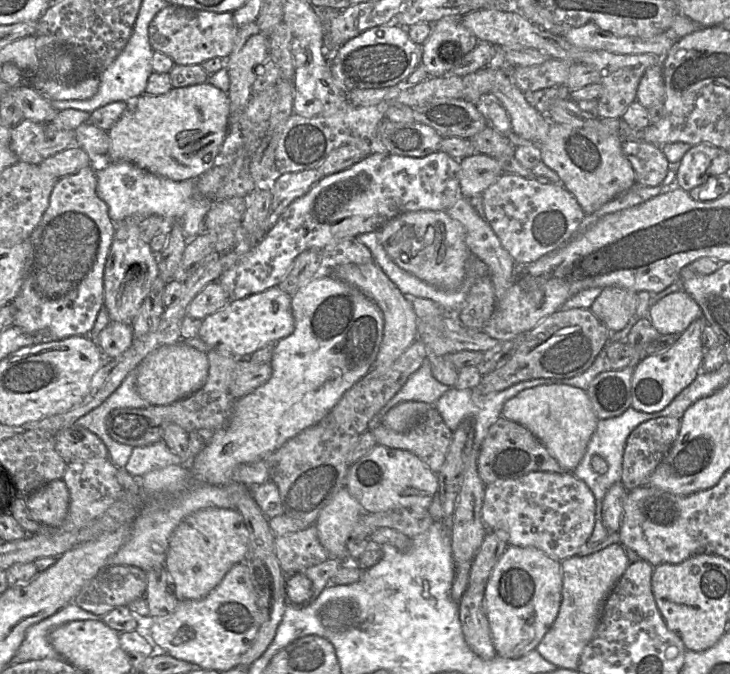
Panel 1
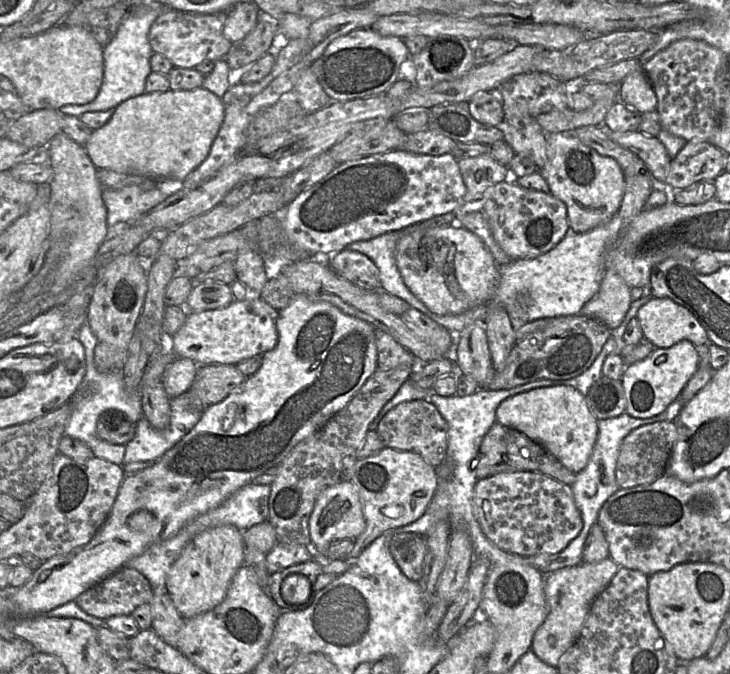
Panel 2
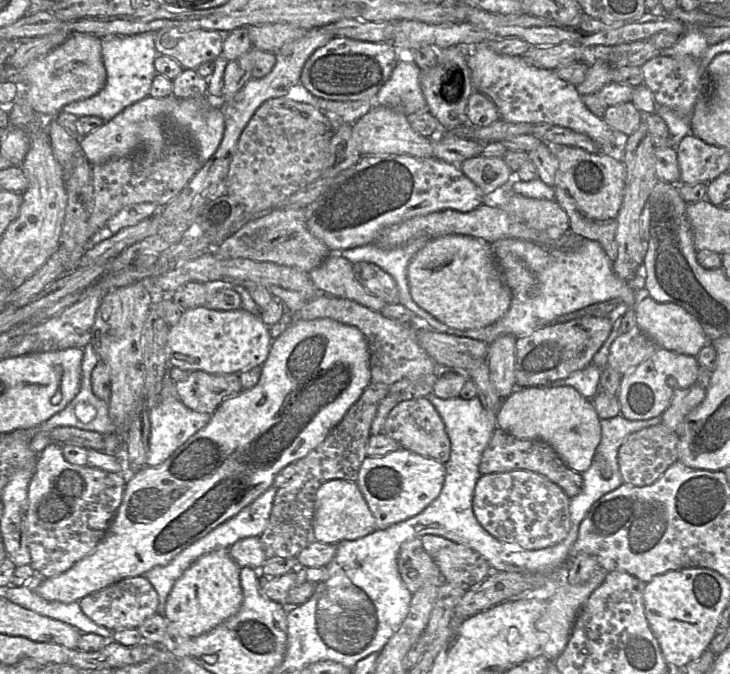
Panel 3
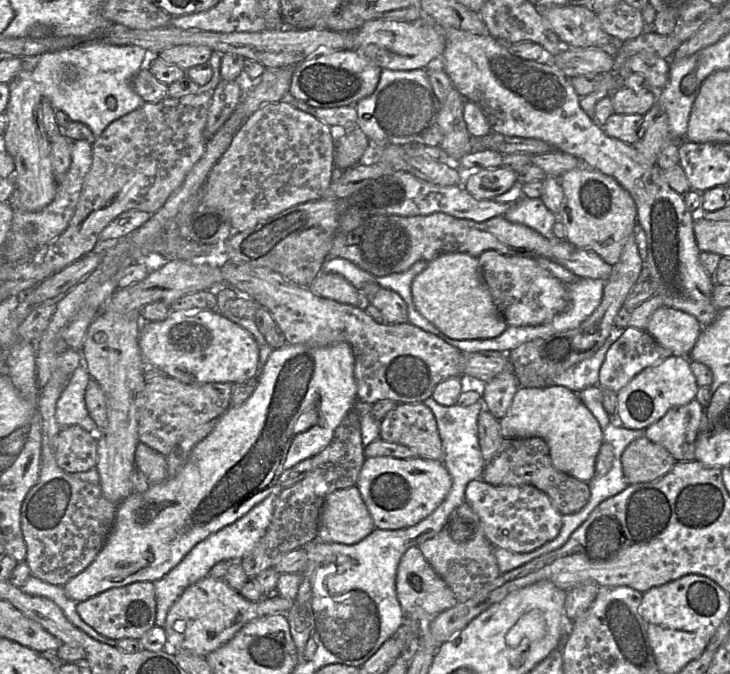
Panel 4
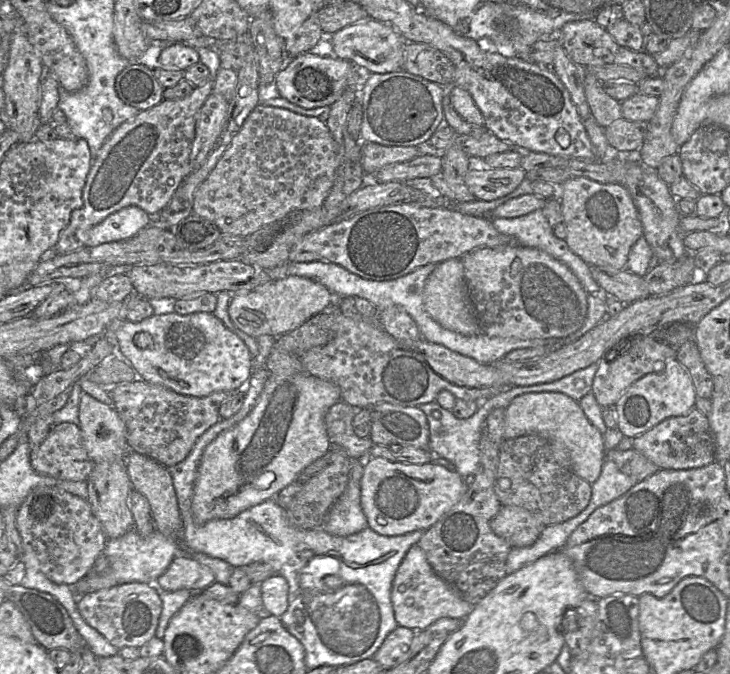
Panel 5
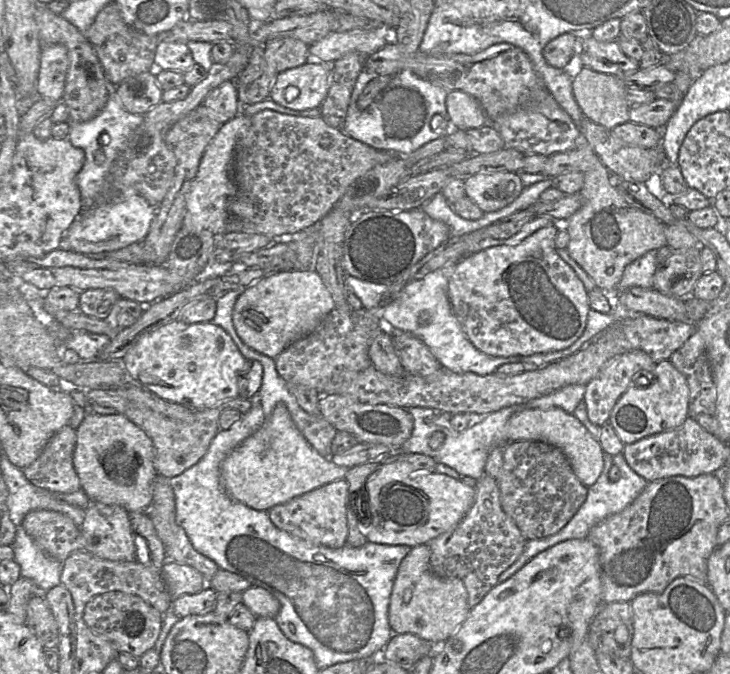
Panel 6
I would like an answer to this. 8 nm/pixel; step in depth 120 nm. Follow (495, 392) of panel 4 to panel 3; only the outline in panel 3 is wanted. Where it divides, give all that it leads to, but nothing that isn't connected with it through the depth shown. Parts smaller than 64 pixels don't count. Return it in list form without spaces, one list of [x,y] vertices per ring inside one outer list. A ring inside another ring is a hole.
[[[503,335],[488,345],[490,379],[499,397],[505,400],[516,388],[515,346],[517,338]]]

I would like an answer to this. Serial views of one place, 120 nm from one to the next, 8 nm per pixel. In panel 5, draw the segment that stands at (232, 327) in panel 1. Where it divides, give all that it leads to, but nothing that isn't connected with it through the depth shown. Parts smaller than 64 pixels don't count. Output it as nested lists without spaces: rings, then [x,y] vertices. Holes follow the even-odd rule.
[[[162,308],[155,315],[139,323],[116,319],[105,332],[112,332],[115,335],[118,353],[134,368],[139,378],[182,395],[205,397],[213,392],[237,390],[241,385],[248,384],[252,374],[251,354],[247,346],[213,313],[196,312],[180,315],[169,308]]]

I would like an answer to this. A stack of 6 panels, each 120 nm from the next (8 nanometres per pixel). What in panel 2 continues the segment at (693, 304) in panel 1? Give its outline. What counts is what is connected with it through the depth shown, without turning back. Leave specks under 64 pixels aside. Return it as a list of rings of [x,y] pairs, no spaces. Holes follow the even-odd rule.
[[[652,298],[638,310],[636,318],[641,325],[644,340],[652,343],[655,348],[669,348],[682,340],[689,340],[696,347],[711,344],[706,330],[694,315],[670,298]]]

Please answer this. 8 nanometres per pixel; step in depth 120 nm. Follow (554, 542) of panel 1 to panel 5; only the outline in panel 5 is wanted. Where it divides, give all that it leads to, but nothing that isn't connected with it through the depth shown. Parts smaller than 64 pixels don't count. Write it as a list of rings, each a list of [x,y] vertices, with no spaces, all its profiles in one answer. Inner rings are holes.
[[[502,506],[490,526],[512,548],[533,545],[546,527],[533,513],[517,506]]]

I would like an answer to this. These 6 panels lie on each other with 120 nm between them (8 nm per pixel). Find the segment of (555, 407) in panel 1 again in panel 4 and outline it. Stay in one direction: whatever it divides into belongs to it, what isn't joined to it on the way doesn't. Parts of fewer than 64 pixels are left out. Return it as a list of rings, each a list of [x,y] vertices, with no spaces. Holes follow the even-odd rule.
[[[563,386],[519,387],[505,416],[499,420],[504,438],[540,437],[547,443],[552,465],[567,475],[588,483],[596,474],[595,464],[604,442],[599,422],[581,402],[577,393]]]

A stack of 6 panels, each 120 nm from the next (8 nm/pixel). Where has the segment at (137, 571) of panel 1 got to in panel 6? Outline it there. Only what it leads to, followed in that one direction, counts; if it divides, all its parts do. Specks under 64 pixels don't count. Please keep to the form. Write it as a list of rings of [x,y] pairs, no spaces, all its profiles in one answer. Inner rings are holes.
[[[119,591],[93,597],[84,610],[84,619],[91,631],[108,640],[120,653],[129,653],[140,658],[155,647],[162,627],[163,614],[141,597]]]

